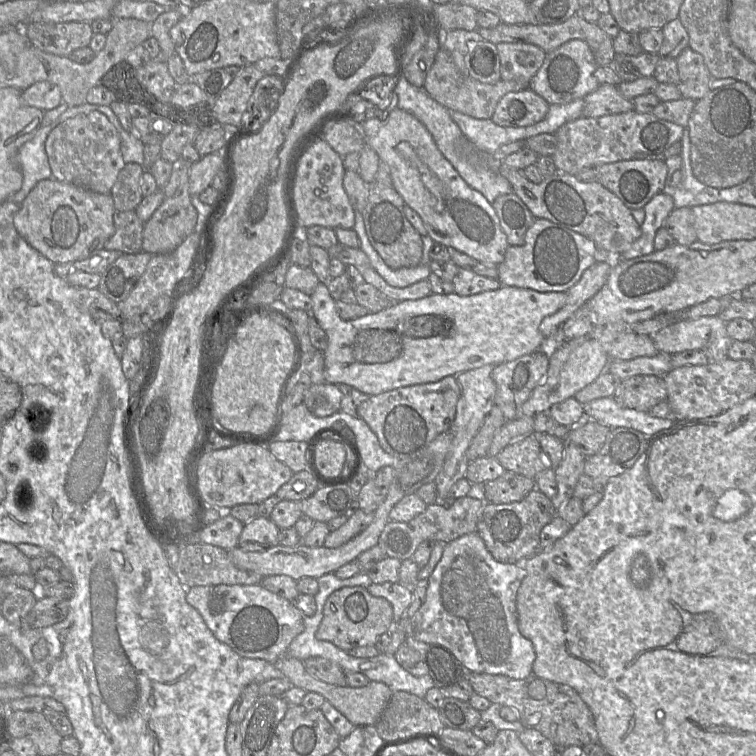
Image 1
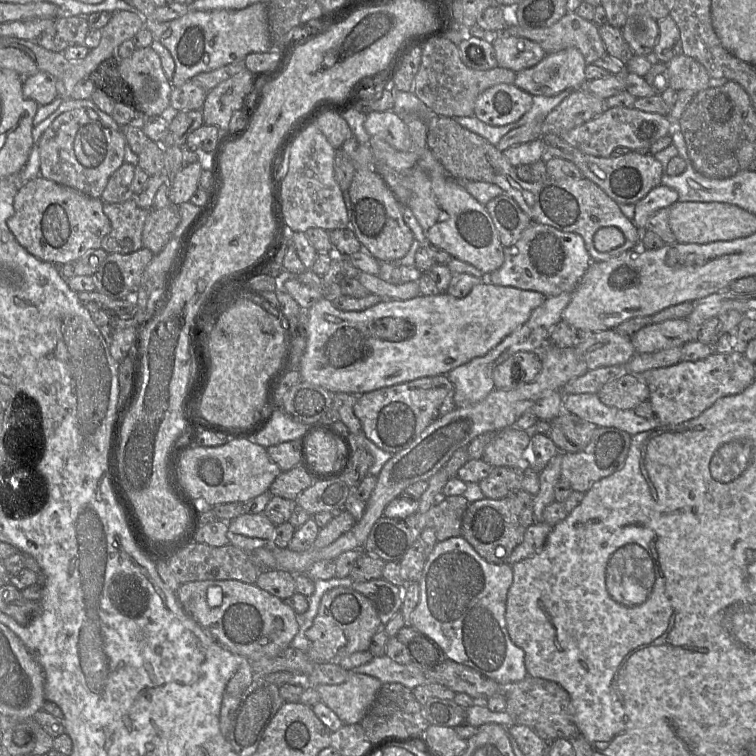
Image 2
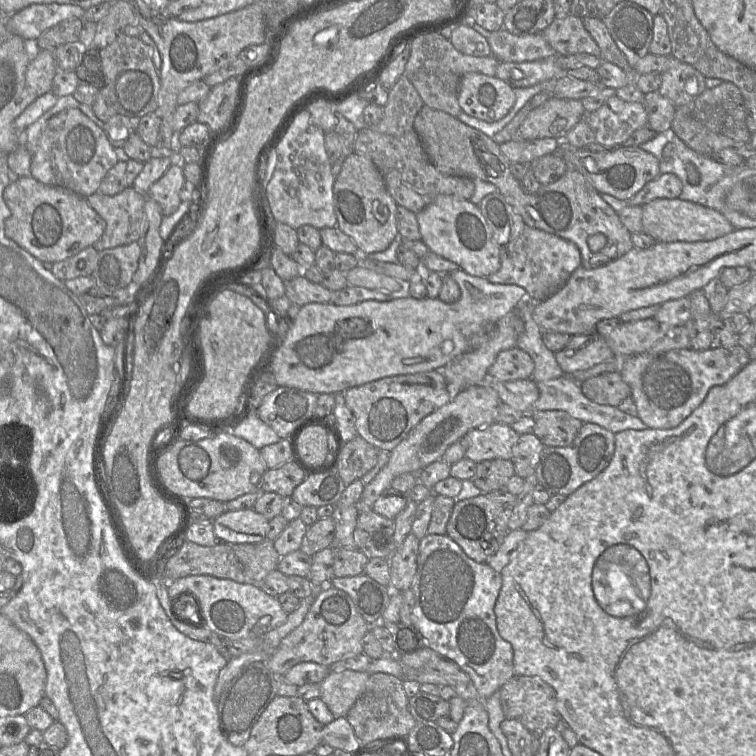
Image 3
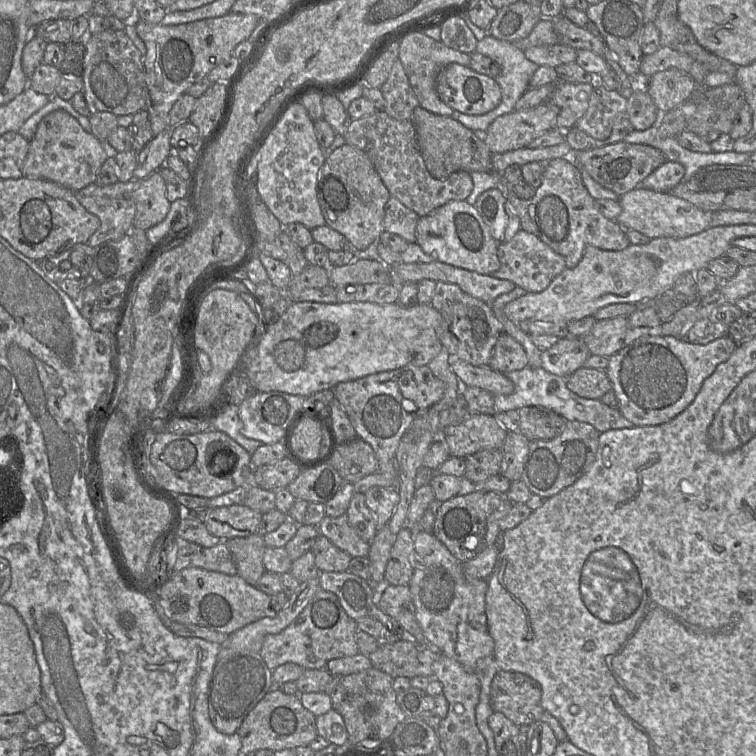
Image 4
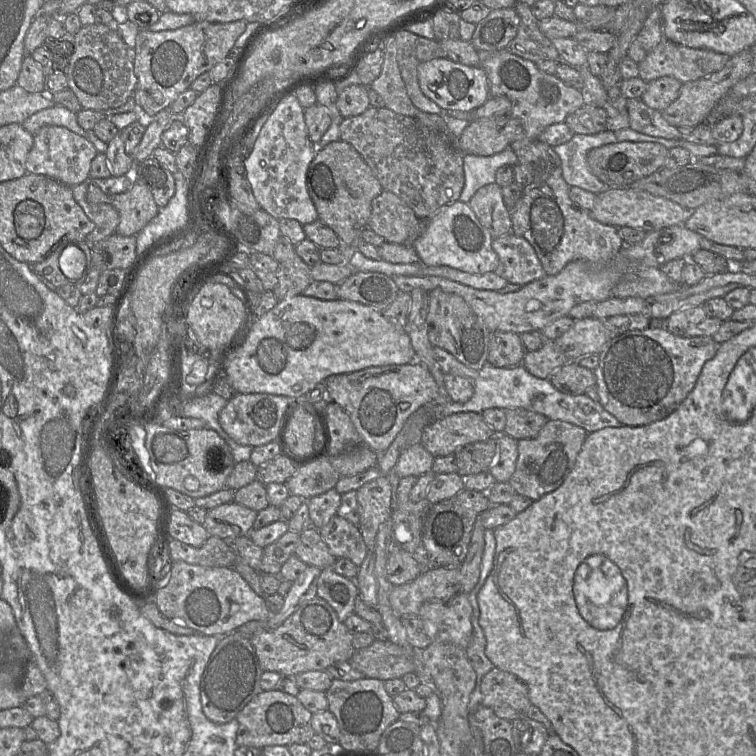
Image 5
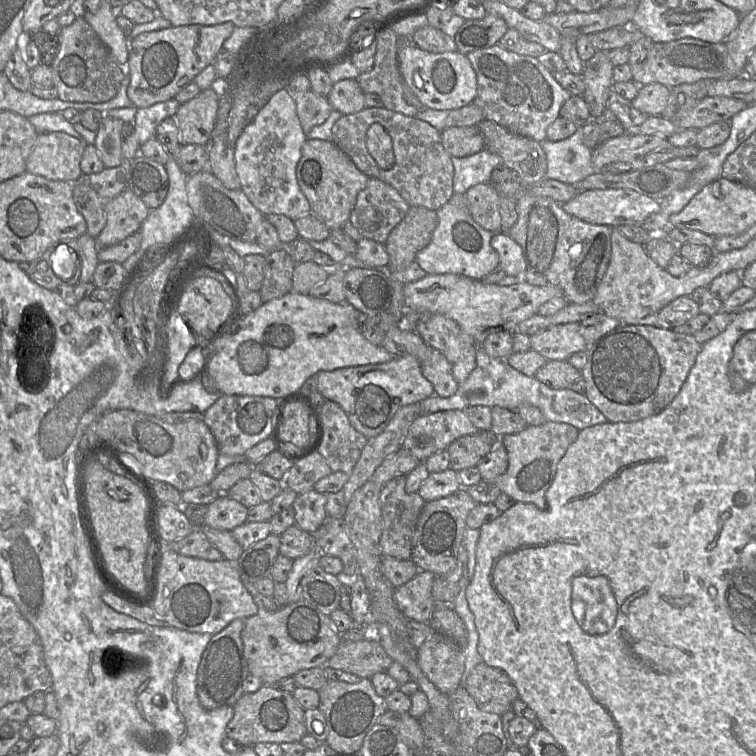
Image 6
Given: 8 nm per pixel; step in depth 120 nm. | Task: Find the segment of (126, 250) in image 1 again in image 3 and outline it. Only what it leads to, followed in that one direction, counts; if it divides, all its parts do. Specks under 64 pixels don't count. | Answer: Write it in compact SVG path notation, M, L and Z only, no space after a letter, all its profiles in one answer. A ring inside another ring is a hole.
M127 186L115 195L99 191L85 197L106 223L101 237L92 245L98 252L137 242L142 231L145 195Z

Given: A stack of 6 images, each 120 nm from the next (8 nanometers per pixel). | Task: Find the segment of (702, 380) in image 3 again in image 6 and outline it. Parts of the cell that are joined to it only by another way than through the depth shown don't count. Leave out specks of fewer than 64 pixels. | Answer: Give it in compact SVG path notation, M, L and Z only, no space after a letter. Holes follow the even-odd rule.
M639 324L619 326L595 341L586 351L587 363L581 370L581 377L583 378L586 385L585 396L599 409L599 411L607 418L607 420L612 423L634 422L656 415L664 410L677 396L683 383L688 377L688 374L696 361L697 355L701 351L701 348L702 344L699 343L693 335L678 333L672 329Z

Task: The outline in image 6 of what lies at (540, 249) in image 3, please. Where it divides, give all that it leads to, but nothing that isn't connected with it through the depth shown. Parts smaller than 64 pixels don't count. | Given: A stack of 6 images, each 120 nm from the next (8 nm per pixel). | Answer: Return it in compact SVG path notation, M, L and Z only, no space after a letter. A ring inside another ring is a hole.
M508 232L493 233L491 246L499 255L499 265L509 276L522 278L526 263L521 246L509 236Z

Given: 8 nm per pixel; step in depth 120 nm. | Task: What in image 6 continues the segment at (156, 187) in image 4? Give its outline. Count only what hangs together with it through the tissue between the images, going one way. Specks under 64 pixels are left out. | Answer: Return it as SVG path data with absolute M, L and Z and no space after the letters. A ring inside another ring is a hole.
M129 189L111 199L105 206L106 225L96 238L98 248L120 243L139 231L149 211L147 205Z

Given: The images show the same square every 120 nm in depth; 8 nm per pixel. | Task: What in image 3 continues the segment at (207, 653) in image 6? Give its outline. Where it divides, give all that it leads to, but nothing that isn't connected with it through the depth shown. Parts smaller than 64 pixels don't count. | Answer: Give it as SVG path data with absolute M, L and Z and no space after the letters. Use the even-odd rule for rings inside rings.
M253 661L244 664L225 687L216 704L219 725L224 737L234 746L244 746L256 722L278 695L284 675L273 673L265 663Z

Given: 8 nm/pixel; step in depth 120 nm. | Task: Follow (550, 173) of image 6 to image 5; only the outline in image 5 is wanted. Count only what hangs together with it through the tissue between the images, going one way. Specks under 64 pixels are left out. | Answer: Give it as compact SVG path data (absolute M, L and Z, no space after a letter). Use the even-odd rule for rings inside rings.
M604 131L592 135L574 134L569 142L553 147L561 159L562 176L567 184L596 195L608 190L610 187L591 172L587 154L592 149L617 142L614 131Z

